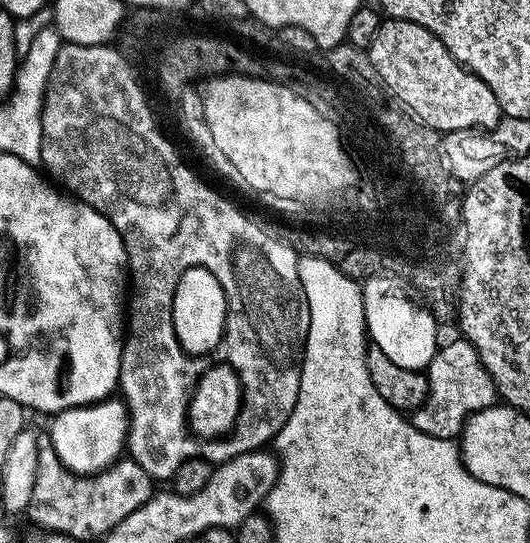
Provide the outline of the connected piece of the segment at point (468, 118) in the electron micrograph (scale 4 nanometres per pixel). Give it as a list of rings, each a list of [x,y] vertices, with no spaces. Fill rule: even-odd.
[[[383,19],[376,38],[372,38],[368,53],[376,74],[382,79],[381,87],[391,97],[399,99],[407,111],[439,134],[456,130],[493,130],[497,124],[502,123],[502,107],[500,102],[496,102],[496,94],[492,94],[487,84],[477,74],[465,68],[447,50],[444,42],[440,42],[440,38],[436,38],[424,26],[407,20]]]

